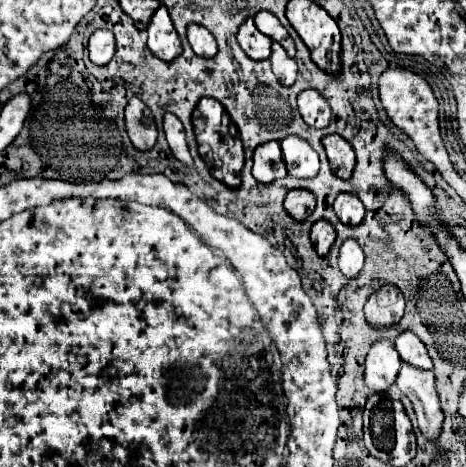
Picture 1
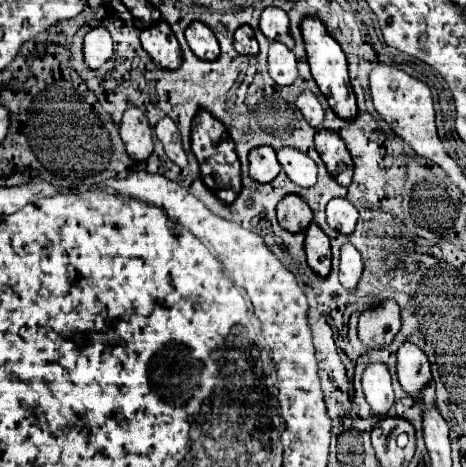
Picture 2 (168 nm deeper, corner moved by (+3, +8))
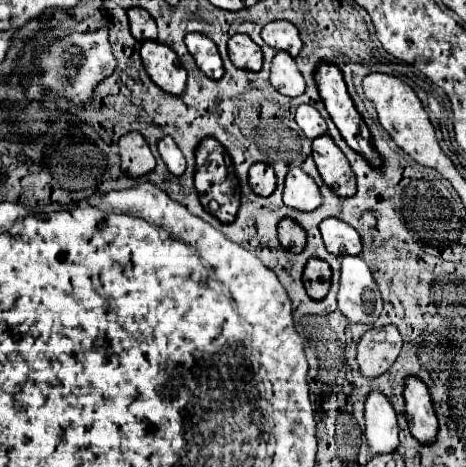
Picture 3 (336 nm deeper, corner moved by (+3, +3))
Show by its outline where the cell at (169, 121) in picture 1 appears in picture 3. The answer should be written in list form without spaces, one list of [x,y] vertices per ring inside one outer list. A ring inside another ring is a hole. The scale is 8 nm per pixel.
[[[164,137],[158,141],[158,151],[166,163],[166,167],[170,169],[170,173],[174,175],[182,175],[186,169],[186,159],[182,157],[178,145],[174,145],[172,137]]]

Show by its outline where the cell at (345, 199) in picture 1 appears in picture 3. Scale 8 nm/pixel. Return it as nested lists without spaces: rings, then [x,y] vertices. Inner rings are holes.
[[[336,217],[324,219],[320,223],[320,233],[326,243],[326,249],[334,255],[358,255],[362,245],[360,245],[360,235],[354,227],[350,227],[344,221],[338,221]]]

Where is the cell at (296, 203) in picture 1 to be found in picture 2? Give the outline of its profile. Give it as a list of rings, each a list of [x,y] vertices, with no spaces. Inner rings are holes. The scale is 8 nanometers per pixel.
[[[284,196],[278,204],[278,222],[288,232],[306,232],[312,222],[312,212],[300,196]]]

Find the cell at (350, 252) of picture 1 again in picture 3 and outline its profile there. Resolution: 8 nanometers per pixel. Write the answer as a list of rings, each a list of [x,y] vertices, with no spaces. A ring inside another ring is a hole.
[[[360,255],[342,257],[338,307],[354,323],[372,323],[382,313],[378,285]]]

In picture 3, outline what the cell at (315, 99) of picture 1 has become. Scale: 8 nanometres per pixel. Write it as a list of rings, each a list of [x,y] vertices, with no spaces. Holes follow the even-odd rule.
[[[300,105],[296,109],[296,123],[308,139],[316,139],[326,133],[326,121],[312,105]]]

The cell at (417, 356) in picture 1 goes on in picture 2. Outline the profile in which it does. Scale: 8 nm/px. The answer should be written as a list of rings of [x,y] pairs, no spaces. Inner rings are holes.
[[[410,342],[402,344],[402,348],[398,350],[396,374],[398,374],[402,390],[408,396],[412,396],[414,400],[418,400],[422,390],[432,382],[430,362],[428,362],[426,354]]]

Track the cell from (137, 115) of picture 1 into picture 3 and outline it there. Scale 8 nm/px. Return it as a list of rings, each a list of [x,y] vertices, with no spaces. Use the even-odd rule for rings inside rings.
[[[126,133],[118,141],[120,147],[120,159],[122,159],[122,171],[128,177],[140,177],[154,169],[156,161],[154,155],[146,143],[146,139],[140,133]]]

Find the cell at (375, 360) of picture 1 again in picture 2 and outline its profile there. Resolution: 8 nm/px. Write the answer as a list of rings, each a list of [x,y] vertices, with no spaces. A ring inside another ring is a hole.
[[[370,364],[362,376],[362,388],[372,414],[376,418],[386,418],[394,406],[394,390],[386,364]]]

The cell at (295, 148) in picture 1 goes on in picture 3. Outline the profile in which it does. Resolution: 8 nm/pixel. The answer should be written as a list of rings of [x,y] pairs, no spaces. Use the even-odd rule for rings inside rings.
[[[300,167],[288,171],[284,181],[284,203],[288,207],[312,211],[320,205],[320,199],[320,189],[308,173],[304,173]]]

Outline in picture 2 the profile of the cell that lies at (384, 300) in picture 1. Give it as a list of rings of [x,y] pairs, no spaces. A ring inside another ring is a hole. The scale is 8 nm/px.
[[[386,300],[368,308],[358,322],[358,338],[366,350],[388,348],[400,330],[400,308],[394,300]]]

